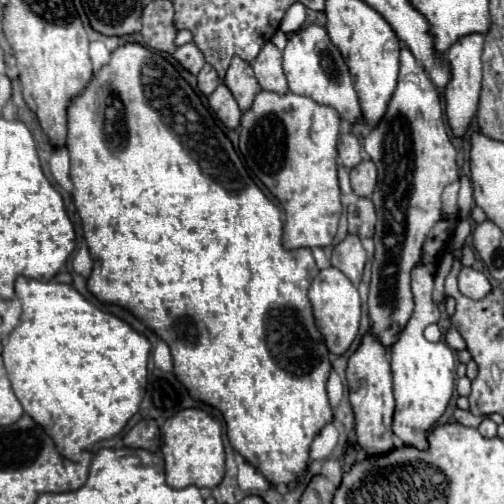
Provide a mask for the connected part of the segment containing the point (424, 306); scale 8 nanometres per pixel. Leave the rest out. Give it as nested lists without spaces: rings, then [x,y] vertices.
[[[452,182],[442,192],[442,218],[434,224],[430,234],[426,236],[426,242],[422,246],[422,260],[412,270],[412,294],[414,294],[414,312],[402,332],[398,334],[398,340],[390,346],[392,356],[392,374],[394,374],[394,420],[392,430],[394,434],[404,442],[412,444],[414,448],[428,448],[426,434],[440,420],[444,414],[448,402],[454,393],[456,381],[456,356],[454,350],[446,342],[432,344],[424,338],[424,328],[428,324],[436,324],[440,320],[440,310],[432,302],[432,288],[434,288],[434,274],[436,274],[436,260],[440,258],[444,244],[456,230],[456,224],[460,222],[460,210],[458,210],[458,188],[460,182]]]

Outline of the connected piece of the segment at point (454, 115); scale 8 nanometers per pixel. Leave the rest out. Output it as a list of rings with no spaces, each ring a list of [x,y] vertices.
[[[468,34],[462,36],[458,42],[454,42],[448,50],[446,50],[446,60],[452,68],[452,80],[444,92],[444,102],[446,102],[446,114],[448,114],[448,122],[450,128],[456,136],[462,136],[466,132],[466,128],[470,126],[476,108],[478,108],[478,100],[480,100],[480,90],[482,90],[482,44],[484,44],[484,36],[482,34]]]

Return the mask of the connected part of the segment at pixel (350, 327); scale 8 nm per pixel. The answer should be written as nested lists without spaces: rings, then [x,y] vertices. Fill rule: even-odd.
[[[324,268],[318,272],[318,276],[312,280],[310,286],[310,302],[314,308],[314,318],[316,324],[324,336],[324,342],[328,346],[328,350],[336,356],[344,354],[352,340],[358,334],[358,324],[360,324],[360,296],[358,296],[358,288],[338,270],[338,268]]]

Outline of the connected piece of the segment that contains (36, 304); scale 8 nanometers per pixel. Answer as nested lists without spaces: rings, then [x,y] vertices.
[[[20,276],[16,280],[16,296],[22,304],[22,324],[18,328],[12,330],[12,334],[8,336],[8,342],[4,344],[4,350],[2,350],[2,358],[4,358],[4,366],[6,366],[6,372],[8,372],[8,378],[12,382],[12,390],[16,394],[16,398],[20,400],[22,408],[26,414],[30,414],[46,432],[48,436],[52,436],[52,440],[56,442],[56,448],[58,452],[68,458],[68,460],[78,460],[82,450],[90,448],[94,442],[100,442],[100,440],[106,440],[106,438],[112,438],[116,434],[120,434],[126,426],[126,422],[138,412],[140,408],[140,402],[142,402],[142,396],[144,396],[144,390],[146,390],[146,376],[148,376],[148,354],[150,354],[150,340],[136,332],[132,326],[128,326],[124,320],[120,320],[118,316],[110,314],[110,312],[102,312],[100,308],[96,308],[92,302],[88,302],[80,292],[74,290],[74,286],[70,284],[60,284],[60,282],[38,282],[38,280],[32,280],[32,278],[26,278],[26,276]]]

